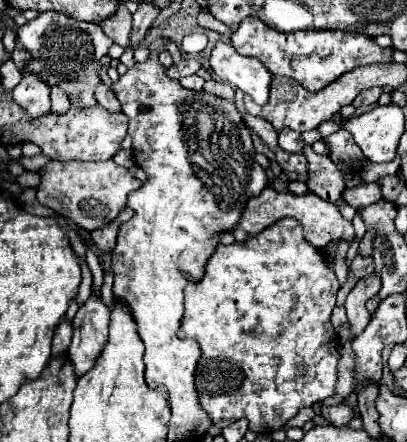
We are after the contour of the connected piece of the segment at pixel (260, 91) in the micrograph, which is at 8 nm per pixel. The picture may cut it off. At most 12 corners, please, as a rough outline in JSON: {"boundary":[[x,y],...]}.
{"boundary":[[216,42],[210,68],[224,84],[268,102],[272,74],[260,60]]}

